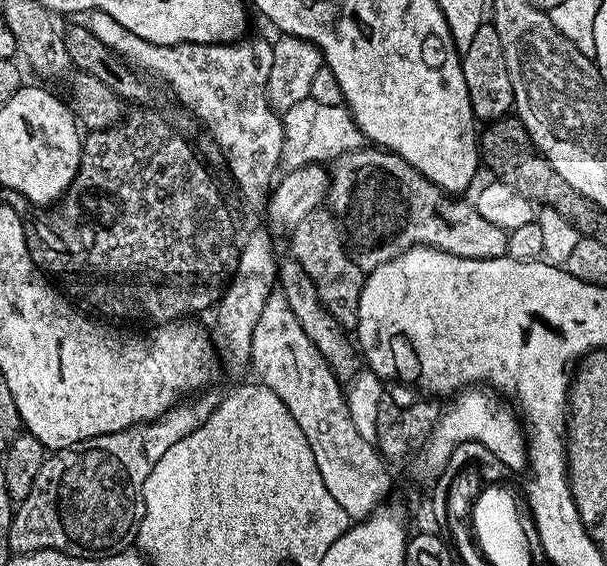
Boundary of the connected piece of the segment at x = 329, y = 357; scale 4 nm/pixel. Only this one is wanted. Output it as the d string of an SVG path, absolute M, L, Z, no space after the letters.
M292 259L282 260L279 265L279 289L285 294L287 303L291 303L291 311L295 311L295 317L307 331L307 337L315 343L315 347L323 355L323 359L331 367L338 381L342 383L352 382L359 372L359 353L354 342L346 330L327 311L327 307L319 299L315 283L303 271L298 261Z

